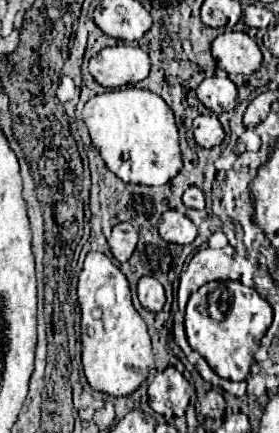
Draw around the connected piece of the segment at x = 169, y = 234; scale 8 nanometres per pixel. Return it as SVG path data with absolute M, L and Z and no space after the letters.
M168 209L162 215L158 231L160 231L160 237L164 241L178 243L178 245L192 243L196 239L196 235L198 235L196 225L184 213L178 213L176 209Z

